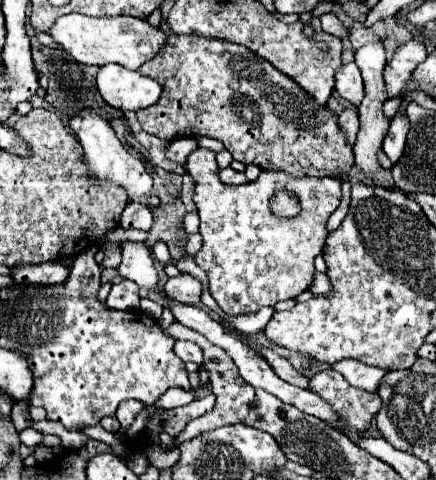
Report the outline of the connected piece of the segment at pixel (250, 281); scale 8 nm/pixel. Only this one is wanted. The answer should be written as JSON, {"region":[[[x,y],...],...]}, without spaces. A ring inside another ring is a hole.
{"region":[[[197,147],[185,161],[185,171],[197,183],[195,187],[195,205],[201,217],[199,233],[203,237],[203,245],[195,255],[195,263],[209,275],[209,289],[217,305],[227,315],[245,315],[253,313],[259,307],[275,305],[283,299],[297,297],[307,291],[315,277],[315,257],[325,251],[327,237],[327,219],[337,209],[341,199],[341,183],[331,177],[293,177],[285,175],[285,171],[261,171],[257,181],[245,185],[225,185],[219,179],[219,167],[215,161],[215,153],[203,147]],[[279,191],[289,191],[297,195],[301,203],[301,213],[295,217],[277,217],[271,211],[271,197]]]}

